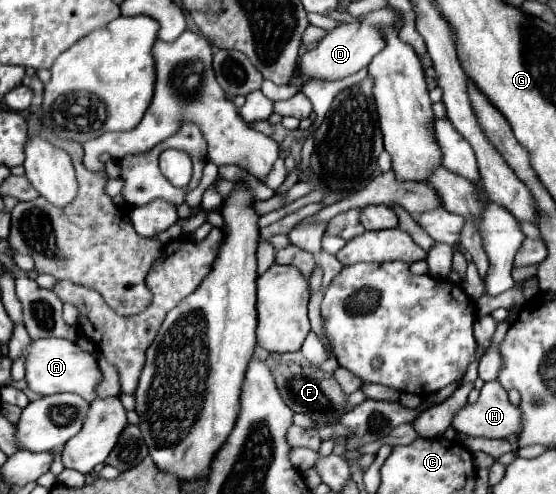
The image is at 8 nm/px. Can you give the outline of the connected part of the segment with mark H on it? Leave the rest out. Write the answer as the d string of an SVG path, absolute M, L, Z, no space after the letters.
M489 381L483 385L479 399L475 405L465 405L455 417L453 417L453 429L459 433L465 433L469 437L489 437L489 439L507 439L511 435L521 433L523 429L523 415L519 407L515 407L507 399L507 391L499 385L499 381Z

